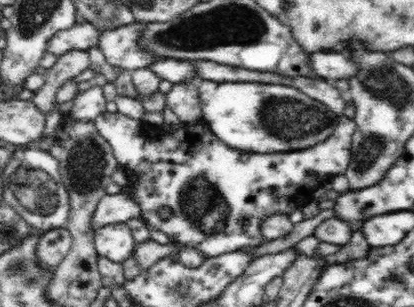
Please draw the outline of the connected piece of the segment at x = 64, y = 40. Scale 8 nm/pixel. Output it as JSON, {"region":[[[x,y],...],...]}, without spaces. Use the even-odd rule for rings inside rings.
{"region":[[[88,21],[75,23],[73,27],[58,31],[48,39],[47,52],[61,58],[64,53],[74,50],[87,51],[98,43],[103,28]]]}

